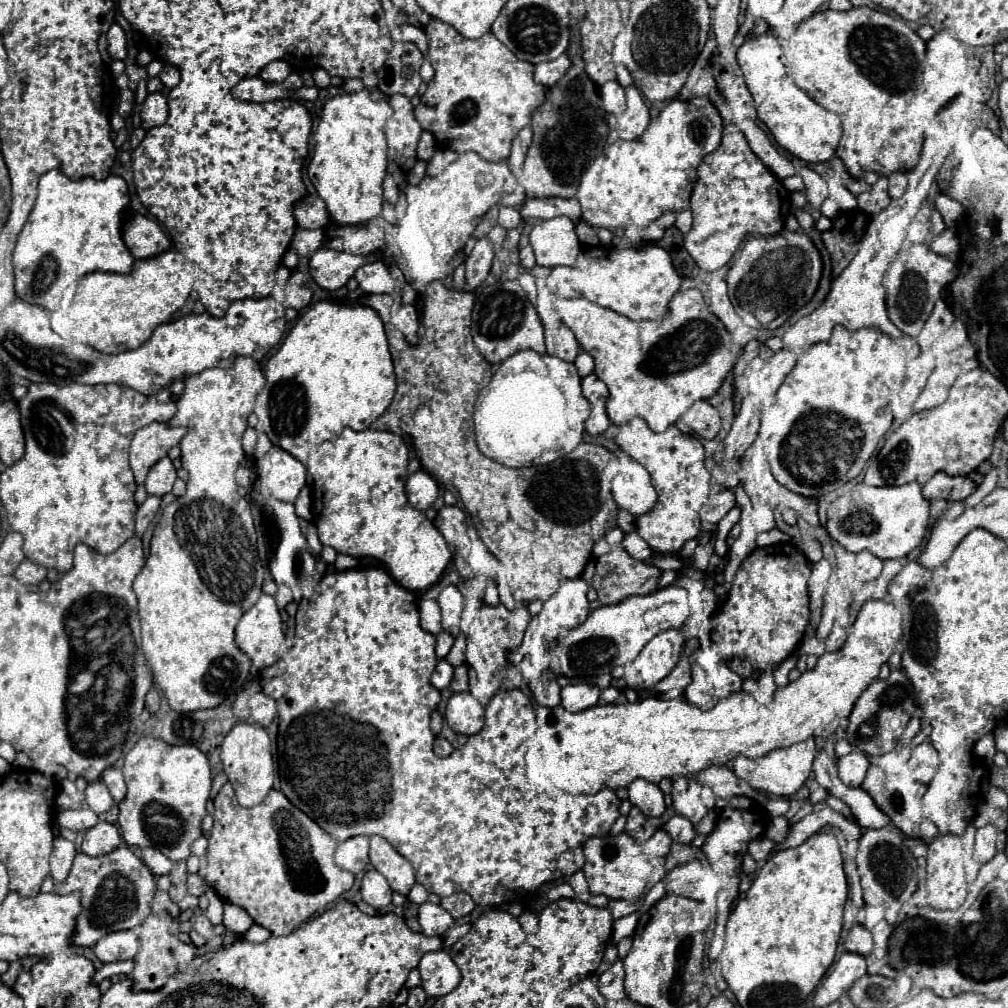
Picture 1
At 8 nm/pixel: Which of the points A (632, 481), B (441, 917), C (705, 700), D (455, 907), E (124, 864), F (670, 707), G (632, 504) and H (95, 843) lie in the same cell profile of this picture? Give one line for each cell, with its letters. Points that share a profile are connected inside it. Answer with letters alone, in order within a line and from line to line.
A G
B
C
D
E
F
H

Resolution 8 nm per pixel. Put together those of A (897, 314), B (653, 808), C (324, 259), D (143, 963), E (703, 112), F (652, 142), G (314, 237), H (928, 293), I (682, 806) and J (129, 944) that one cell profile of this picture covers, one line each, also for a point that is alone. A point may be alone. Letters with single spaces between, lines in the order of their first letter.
A H
B
C
D
E F
G
I
J

